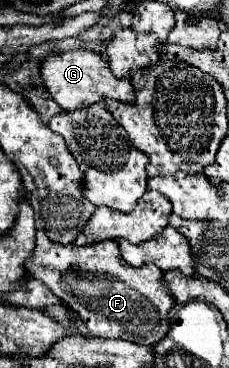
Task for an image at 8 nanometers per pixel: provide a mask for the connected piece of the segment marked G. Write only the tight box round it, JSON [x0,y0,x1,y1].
[40,50,134,110]

